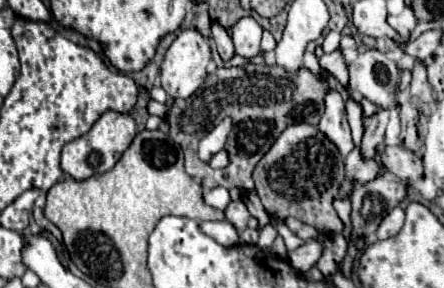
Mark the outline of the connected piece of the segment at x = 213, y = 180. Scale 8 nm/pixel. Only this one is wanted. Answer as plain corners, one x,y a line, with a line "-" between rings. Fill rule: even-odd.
247,63
243,67
215,67
203,87
193,93
189,99
175,99
171,113
167,117
171,125
171,139
181,145
185,153
185,169
191,177
201,179
205,189
211,187
239,187
243,191
251,191
253,177
251,171
259,163
259,159
269,151
269,147
275,143
275,139
293,123
309,123
317,125
321,119
321,113
325,109
325,93
329,93
331,83
325,73
325,77
317,77
315,73
309,73
309,69
301,67
297,73
287,73
281,67
269,67
269,65
255,65
-
223,117
233,119
233,131
227,139
227,153
231,163
227,169
211,169
207,163
203,163
197,157
197,143
199,139
211,131
219,119

